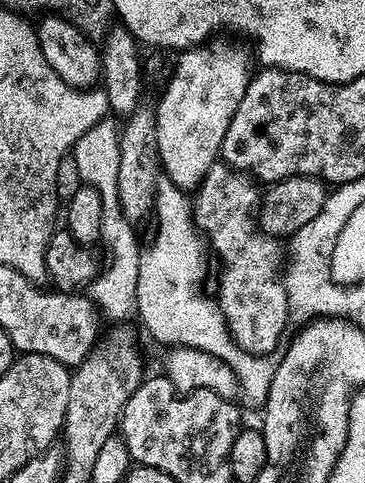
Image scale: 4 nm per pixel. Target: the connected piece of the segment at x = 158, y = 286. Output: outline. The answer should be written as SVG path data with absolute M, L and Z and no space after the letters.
M158 176L151 217L152 220L157 220L157 230L153 233L153 245L146 244L141 250L136 319L141 320L142 327L159 344L165 345L164 347L178 345L195 347L199 351L207 351L212 357L217 357L223 363L230 365L237 376L237 387L243 401L245 397L245 401L249 405L264 406L271 387L271 379L277 370L274 358L269 355L244 353L233 342L233 337L225 328L225 317L216 300L212 296L204 297L201 294L201 284L205 281L205 272L209 269L209 261L211 265L211 253L201 230L193 223L193 203L190 194L176 186L169 177Z

